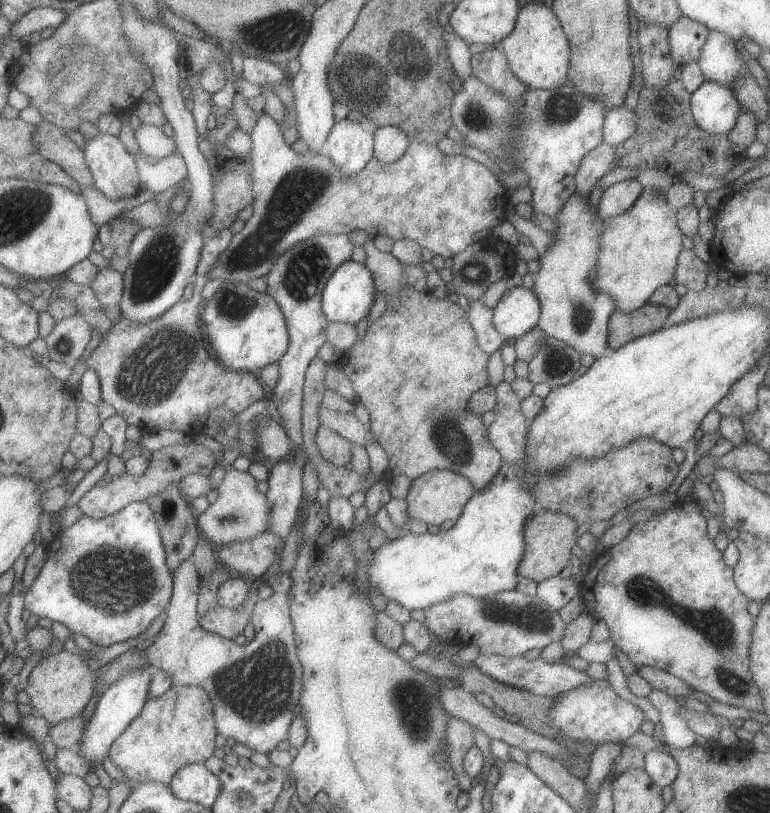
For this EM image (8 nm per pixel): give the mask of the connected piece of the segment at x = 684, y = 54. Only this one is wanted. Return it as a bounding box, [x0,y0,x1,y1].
[670,15,709,74]

